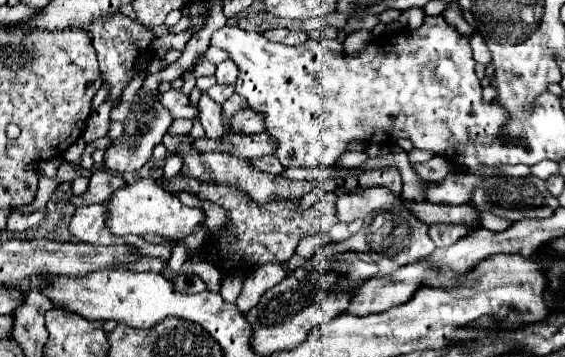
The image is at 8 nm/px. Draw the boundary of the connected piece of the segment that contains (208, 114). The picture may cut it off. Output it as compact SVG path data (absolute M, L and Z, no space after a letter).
M202 95L198 107L200 107L200 117L198 119L204 125L204 131L206 131L208 137L218 139L218 137L226 137L226 135L234 133L232 127L230 127L230 121L222 113L222 105L218 105L210 97Z

